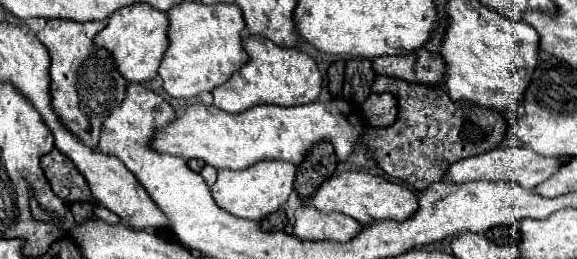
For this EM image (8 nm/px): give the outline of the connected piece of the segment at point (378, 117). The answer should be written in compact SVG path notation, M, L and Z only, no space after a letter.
M372 93L363 104L363 113L371 127L391 125L398 112L397 98L389 93Z

